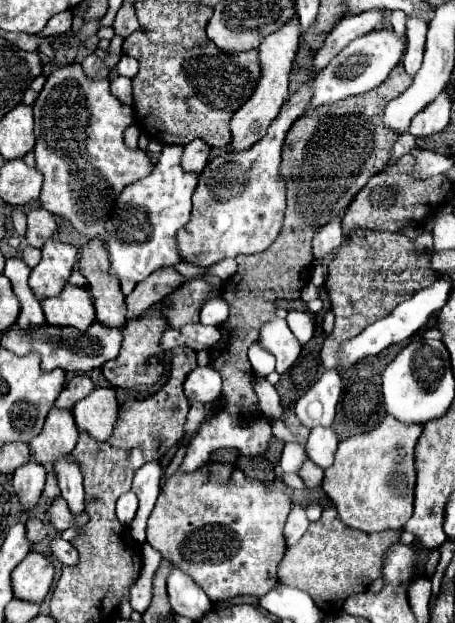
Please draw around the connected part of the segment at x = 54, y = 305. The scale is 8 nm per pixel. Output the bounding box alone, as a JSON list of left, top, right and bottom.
[41,284,95,330]

